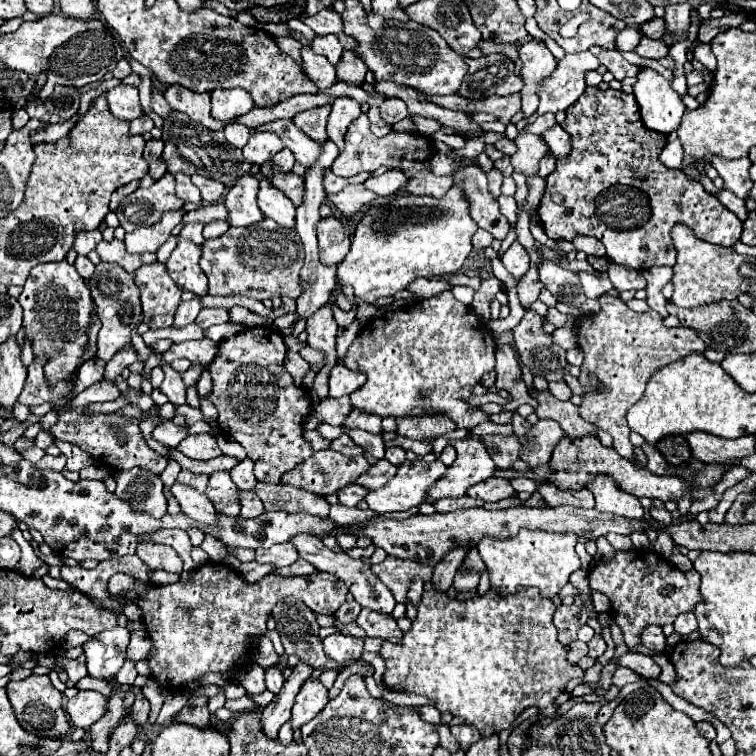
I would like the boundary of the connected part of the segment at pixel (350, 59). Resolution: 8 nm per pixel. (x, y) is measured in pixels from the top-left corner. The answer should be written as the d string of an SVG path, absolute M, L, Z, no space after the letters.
M346 50L342 54L342 58L340 58L340 62L336 64L338 80L344 80L344 82L354 84L354 86L358 86L364 80L366 72L368 72L366 64L354 52L350 52L350 50Z

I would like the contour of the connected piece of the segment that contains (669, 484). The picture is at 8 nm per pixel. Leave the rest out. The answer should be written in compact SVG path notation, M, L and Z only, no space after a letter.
M564 436L560 440L560 444L556 444L554 452L552 452L552 460L550 466L554 470L554 474L550 476L550 482L556 486L562 486L564 490L580 490L582 486L588 484L588 480L592 480L592 476L604 472L608 476L612 476L620 488L626 488L626 492L634 494L636 498L658 498L662 502L668 500L680 500L686 488L686 480L684 478L676 478L676 476L656 476L652 472L648 472L646 468L632 464L628 460L624 460L618 452L614 452L614 448L606 448L600 444L600 440L596 436L582 436L582 438L568 438Z

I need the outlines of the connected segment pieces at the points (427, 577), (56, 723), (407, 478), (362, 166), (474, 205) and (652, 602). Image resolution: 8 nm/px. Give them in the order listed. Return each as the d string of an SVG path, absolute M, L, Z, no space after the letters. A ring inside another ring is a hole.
M386 556L384 562L372 566L372 572L386 586L390 586L390 590L392 590L394 598L398 598L398 602L404 602L412 578L422 578L424 582L430 582L434 568L428 564L416 562L416 560L400 560L394 556Z
M28 676L20 682L10 682L6 686L12 708L16 712L16 718L20 722L20 726L40 738L64 738L70 732L70 722L66 718L66 712L54 712L62 708L62 692L58 692L48 676Z
M416 458L414 462L406 460L402 466L398 466L396 476L388 484L378 490L370 490L364 500L376 514L414 508L424 502L428 486L432 486L444 472L446 466L440 460L430 464L422 458Z
M362 114L358 120L354 120L346 134L344 134L344 150L332 164L332 172L342 178L352 178L360 172L374 172L380 166L386 166L388 170L400 170L406 174L408 184L406 192L414 196L432 196L432 198L442 198L448 188L452 186L452 176L436 176L430 170L430 160L434 158L436 150L432 144L432 138L422 136L422 134L406 134L406 132L390 132L388 136L374 136L370 132L370 122L366 114ZM410 160L410 162L408 162Z
M466 166L454 172L454 180L456 182L464 180L464 190L470 202L470 214L472 220L478 224L478 228L490 232L494 240L504 240L510 228L502 212L498 210L496 198L492 198L492 194L488 192L484 170L478 166Z
M616 550L608 562L596 562L588 574L590 590L602 592L612 602L612 616L622 628L624 642L632 652L654 656L657 651L648 650L640 644L640 632L650 624L672 624L678 614L692 612L694 606L704 600L700 594L700 574L696 570L680 572L670 566L668 560L654 550Z

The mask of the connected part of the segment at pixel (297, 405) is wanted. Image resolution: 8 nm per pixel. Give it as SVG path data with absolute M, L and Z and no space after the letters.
M244 328L240 334L220 342L220 356L214 360L214 390L208 396L218 410L218 424L222 432L228 434L230 440L242 444L246 454L254 460L256 478L272 484L280 484L284 472L296 468L314 454L310 442L302 436L302 420L312 410L312 398L302 386L296 386L292 376L286 372L284 358L284 338L274 328Z

